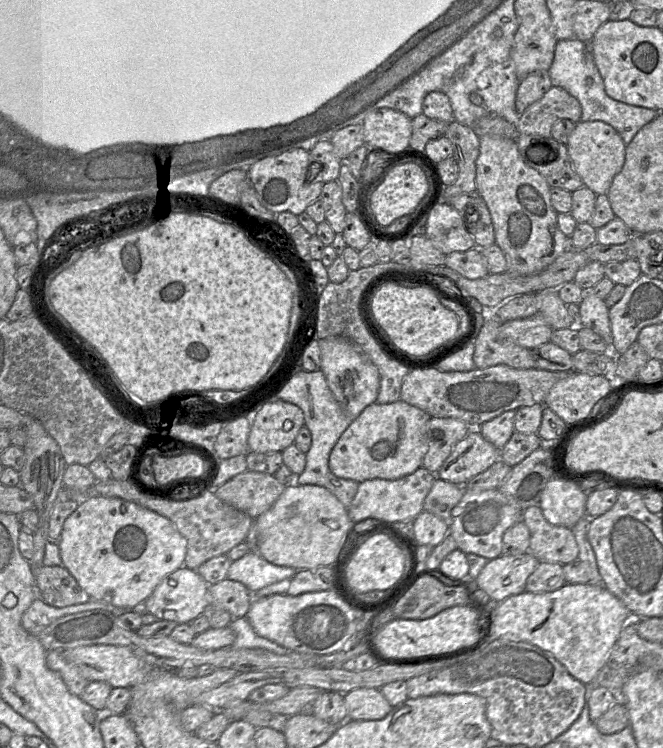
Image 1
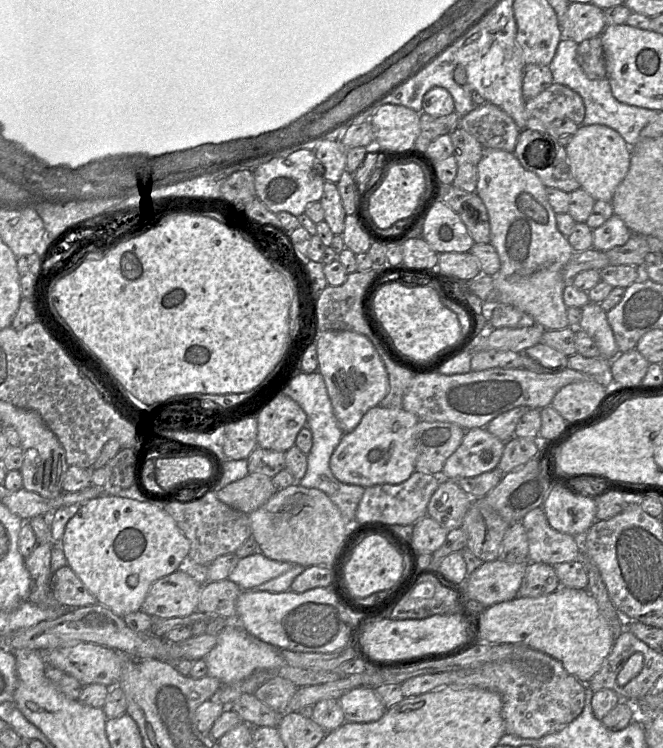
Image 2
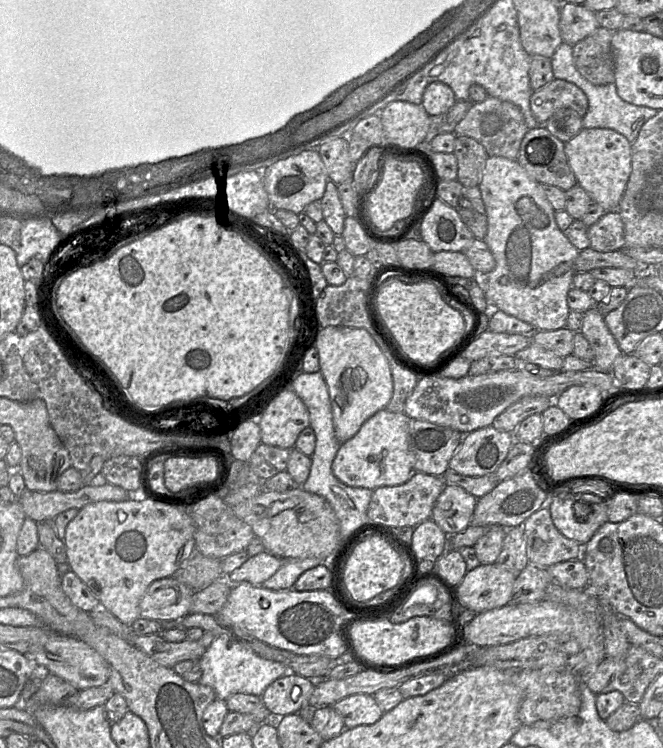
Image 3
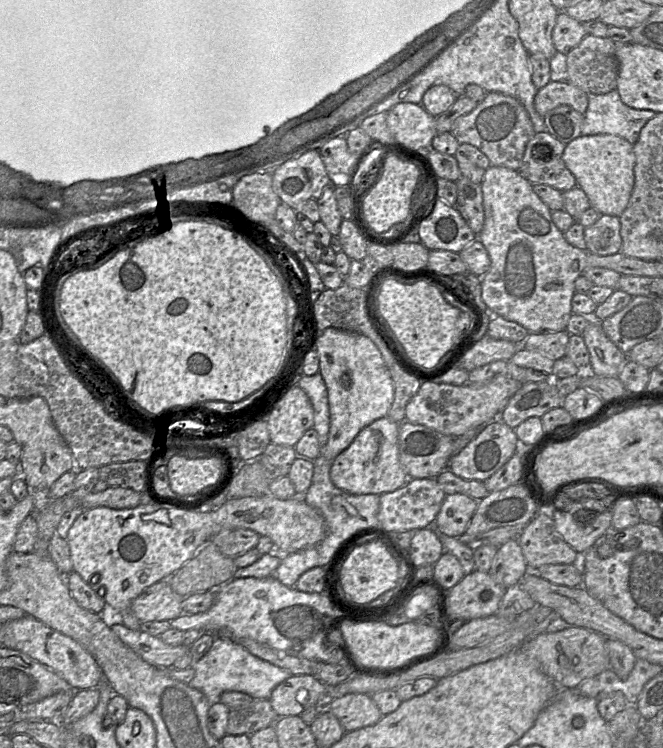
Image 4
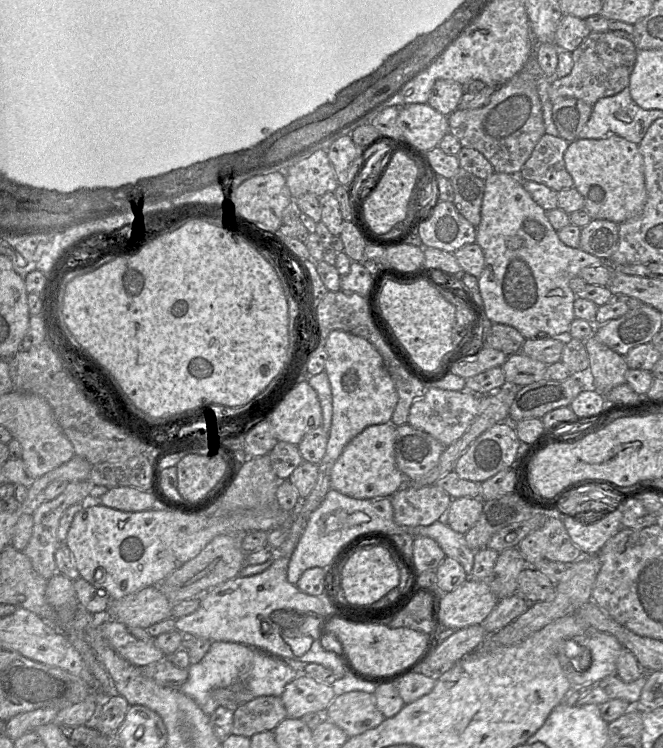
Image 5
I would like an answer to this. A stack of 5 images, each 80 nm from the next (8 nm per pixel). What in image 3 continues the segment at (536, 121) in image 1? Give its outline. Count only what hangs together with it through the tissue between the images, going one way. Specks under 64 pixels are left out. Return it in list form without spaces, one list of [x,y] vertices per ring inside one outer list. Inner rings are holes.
[[[553,79],[544,87],[533,91],[530,108],[539,125],[561,108],[571,108],[582,118],[588,110],[588,98],[575,84],[561,79]]]

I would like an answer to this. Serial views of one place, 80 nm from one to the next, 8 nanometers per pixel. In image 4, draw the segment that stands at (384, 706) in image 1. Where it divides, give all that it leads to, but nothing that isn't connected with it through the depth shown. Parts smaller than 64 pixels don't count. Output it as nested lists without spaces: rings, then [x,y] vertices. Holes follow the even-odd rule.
[[[350,693],[327,699],[322,709],[333,713],[346,732],[372,726],[383,716],[371,695],[364,693]]]

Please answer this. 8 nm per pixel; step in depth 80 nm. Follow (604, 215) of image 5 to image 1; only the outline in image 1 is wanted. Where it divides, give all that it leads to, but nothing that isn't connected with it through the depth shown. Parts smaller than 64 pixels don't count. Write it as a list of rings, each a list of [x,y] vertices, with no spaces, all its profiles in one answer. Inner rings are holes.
[[[579,121],[569,135],[566,148],[572,167],[583,185],[596,195],[607,194],[613,178],[625,163],[626,145],[619,133],[602,121]]]

